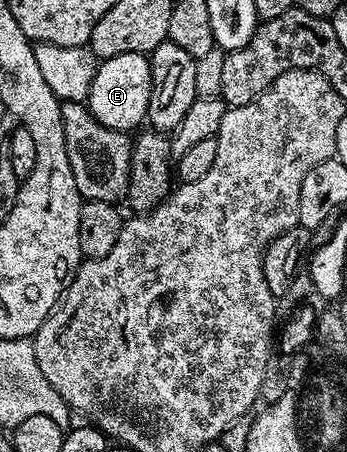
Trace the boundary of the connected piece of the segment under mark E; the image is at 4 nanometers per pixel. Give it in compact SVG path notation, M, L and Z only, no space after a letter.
M145 53L118 54L97 67L86 107L100 124L119 132L131 133L132 128L147 121L153 87L154 65Z

